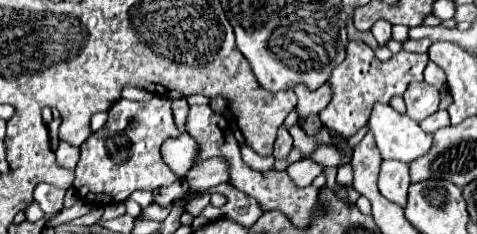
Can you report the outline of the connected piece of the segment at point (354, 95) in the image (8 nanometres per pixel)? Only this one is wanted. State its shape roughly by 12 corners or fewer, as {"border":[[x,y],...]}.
{"border":[[349,42],[329,78],[319,120],[343,138],[361,130],[373,102],[423,80],[427,54],[377,60]]}

